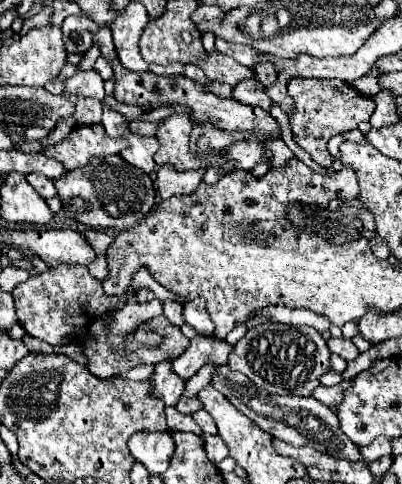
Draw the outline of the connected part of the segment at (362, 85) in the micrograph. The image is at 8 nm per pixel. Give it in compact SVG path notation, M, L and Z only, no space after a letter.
M365 76L365 78L359 78L359 80L355 80L353 82L353 88L359 92L359 94L363 94L363 96L367 96L367 98L371 98L373 94L377 94L379 92L379 84L377 84L377 78L373 78L373 76Z

